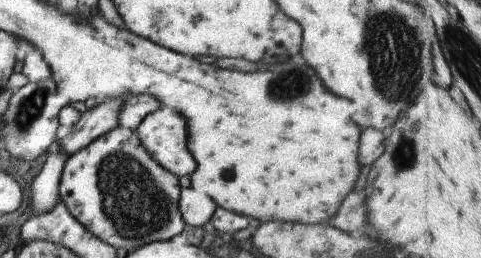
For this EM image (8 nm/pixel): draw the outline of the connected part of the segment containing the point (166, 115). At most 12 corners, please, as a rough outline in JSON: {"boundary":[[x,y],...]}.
{"boundary":[[161,106],[134,132],[175,177],[190,176],[185,120]]}

